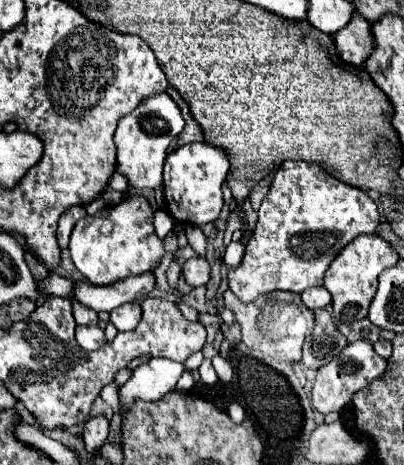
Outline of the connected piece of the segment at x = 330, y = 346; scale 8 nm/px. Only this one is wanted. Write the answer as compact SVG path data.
M316 310L314 314L316 314L314 338L304 344L302 364L316 370L326 362L330 362L334 356L338 356L348 344L348 340L334 326L332 316L326 310Z

